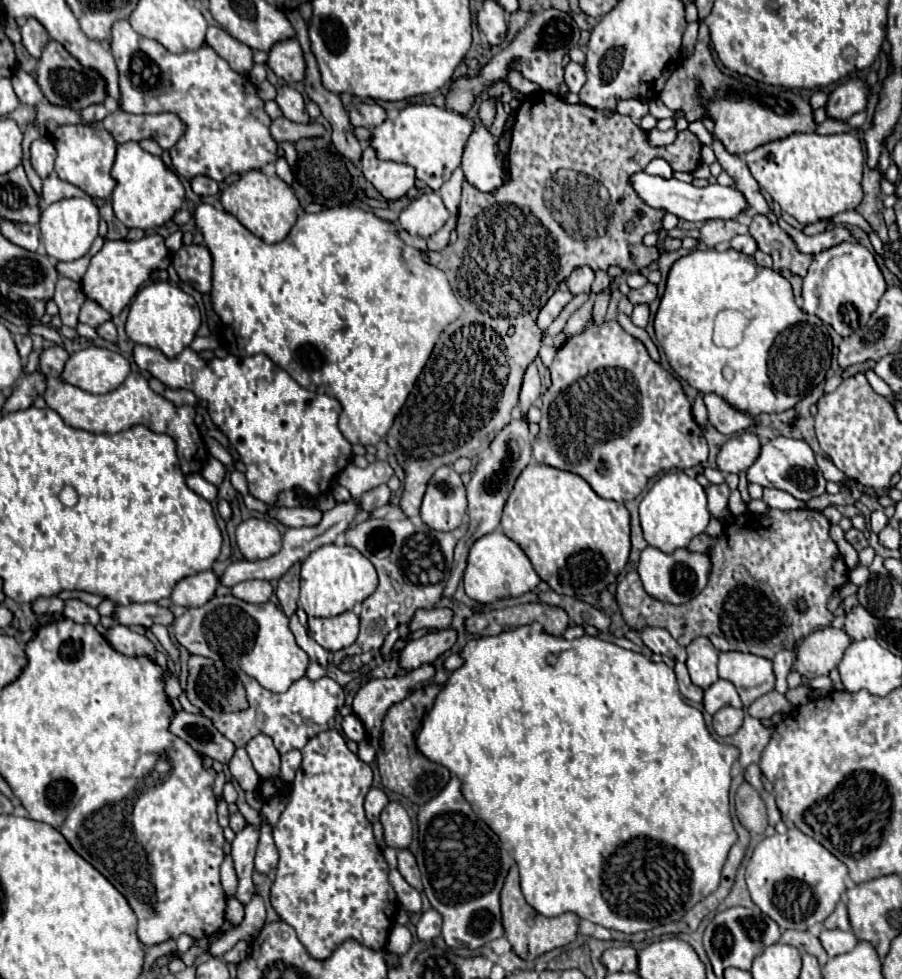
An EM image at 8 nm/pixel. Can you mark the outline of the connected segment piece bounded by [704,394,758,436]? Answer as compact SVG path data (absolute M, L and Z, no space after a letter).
M704 394L704 404L708 408L710 424L724 436L732 436L736 432L742 432L742 430L758 424L758 420L754 416L734 408L718 394Z

